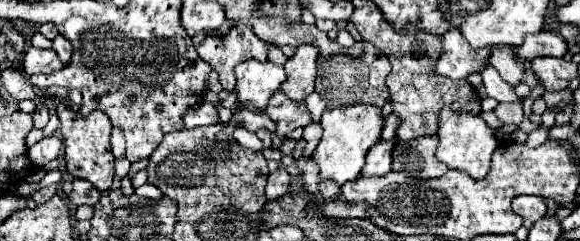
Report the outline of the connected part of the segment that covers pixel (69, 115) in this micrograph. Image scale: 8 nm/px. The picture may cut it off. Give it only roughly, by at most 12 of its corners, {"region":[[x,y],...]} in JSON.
{"region":[[57,101],[67,171],[101,193],[113,185],[103,111],[81,117]]}

